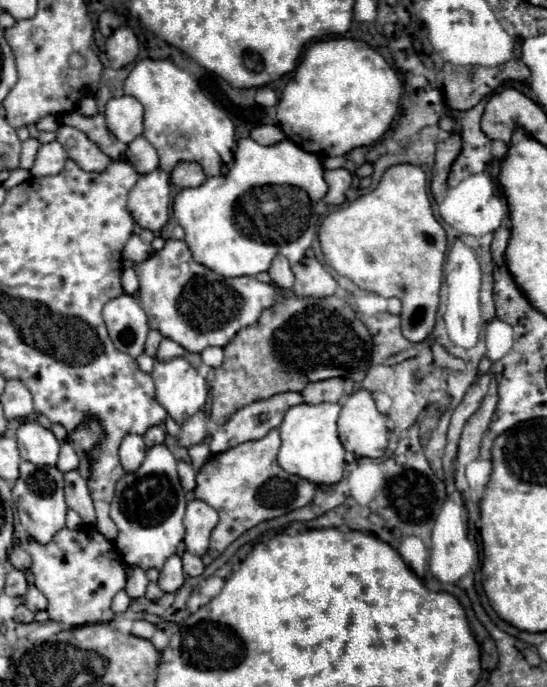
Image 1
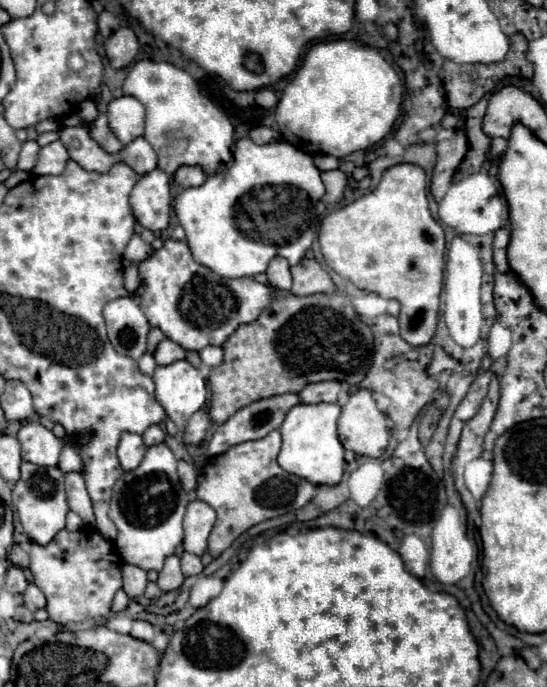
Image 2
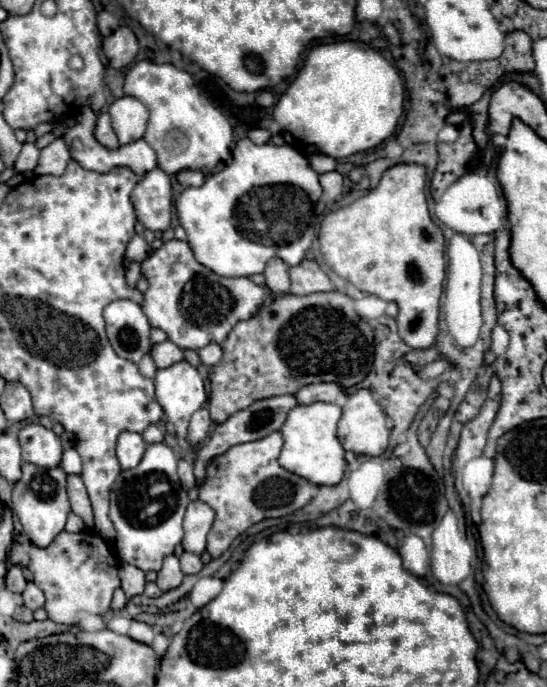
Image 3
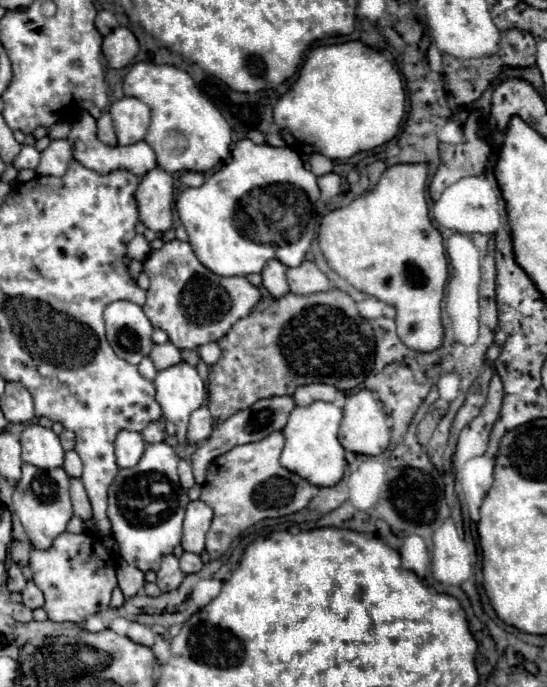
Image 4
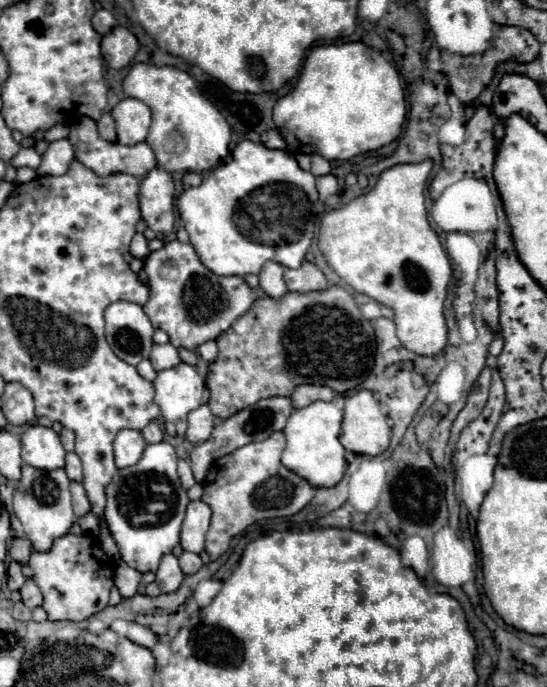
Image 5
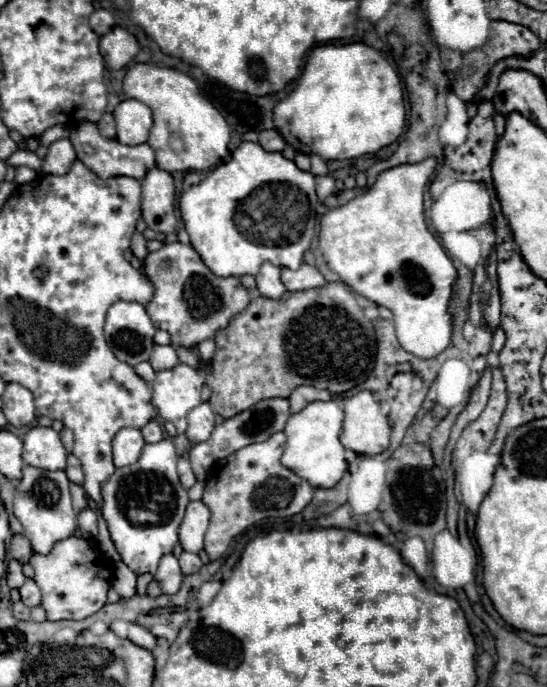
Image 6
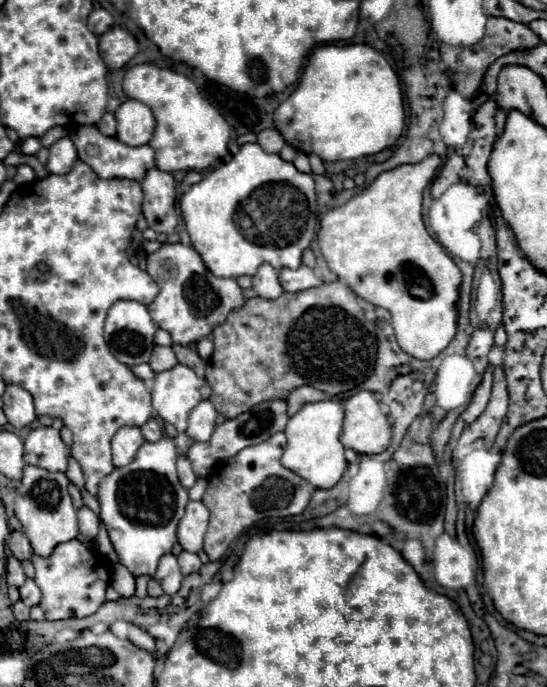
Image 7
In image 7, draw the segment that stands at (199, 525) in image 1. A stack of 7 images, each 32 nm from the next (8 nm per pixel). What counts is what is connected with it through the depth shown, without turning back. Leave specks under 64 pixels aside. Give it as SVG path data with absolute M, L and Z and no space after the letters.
M188 502L186 514L178 524L178 542L188 552L200 552L208 528L208 508L202 502Z

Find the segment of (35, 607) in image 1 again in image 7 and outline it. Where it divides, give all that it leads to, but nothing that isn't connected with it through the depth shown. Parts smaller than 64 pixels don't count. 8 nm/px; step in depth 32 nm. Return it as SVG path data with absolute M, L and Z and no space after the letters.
M26 578L24 586L20 588L20 598L26 606L36 606L40 602L40 588L32 578Z

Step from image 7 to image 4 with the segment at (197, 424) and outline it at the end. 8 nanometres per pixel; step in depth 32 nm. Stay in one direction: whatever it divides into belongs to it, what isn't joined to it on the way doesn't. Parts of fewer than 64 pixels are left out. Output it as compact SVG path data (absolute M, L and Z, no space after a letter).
M200 406L198 410L194 410L190 414L186 438L188 438L190 444L200 444L212 434L212 428L214 428L214 418L212 418L210 410L206 406Z

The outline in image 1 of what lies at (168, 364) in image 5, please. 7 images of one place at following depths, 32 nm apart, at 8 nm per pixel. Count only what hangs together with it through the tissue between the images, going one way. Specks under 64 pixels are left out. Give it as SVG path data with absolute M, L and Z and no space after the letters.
M164 338L160 342L158 352L156 352L156 360L160 360L160 362L168 362L168 360L182 358L182 356L186 356L186 350L180 344L176 344L174 340L168 340L168 338Z

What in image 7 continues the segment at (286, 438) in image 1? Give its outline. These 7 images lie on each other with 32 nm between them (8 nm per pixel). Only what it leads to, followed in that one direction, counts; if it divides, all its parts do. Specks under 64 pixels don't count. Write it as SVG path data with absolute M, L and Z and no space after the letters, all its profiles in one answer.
M320 400L306 404L300 412L296 412L284 430L288 438L288 446L282 456L282 464L296 472L300 478L308 480L314 488L332 488L346 470L346 458L344 458L344 446L340 442L342 434L342 420L344 420L344 408L338 400Z

